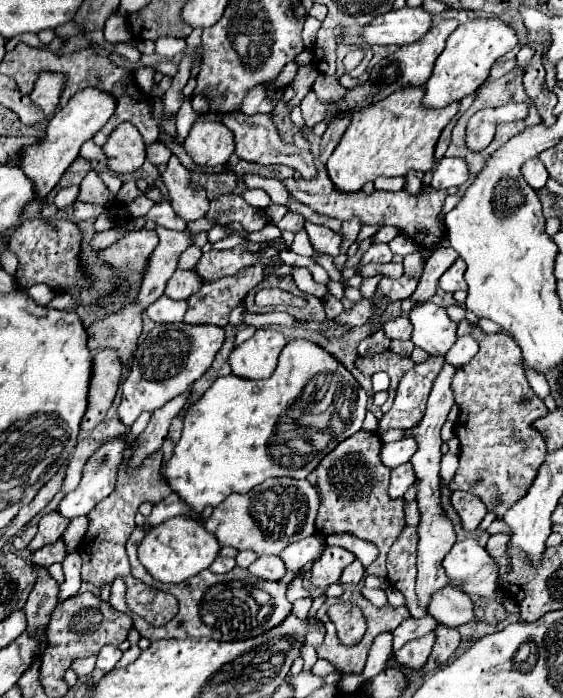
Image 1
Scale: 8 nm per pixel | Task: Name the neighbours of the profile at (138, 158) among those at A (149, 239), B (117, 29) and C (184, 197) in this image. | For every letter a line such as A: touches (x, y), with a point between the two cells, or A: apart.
A: apart
B: apart
C: apart

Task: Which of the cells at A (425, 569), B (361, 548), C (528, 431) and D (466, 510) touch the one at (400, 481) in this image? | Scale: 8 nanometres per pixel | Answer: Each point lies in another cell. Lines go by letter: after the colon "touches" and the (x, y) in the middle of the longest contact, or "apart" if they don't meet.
A: touches (413, 470)
B: apart
C: apart
D: apart

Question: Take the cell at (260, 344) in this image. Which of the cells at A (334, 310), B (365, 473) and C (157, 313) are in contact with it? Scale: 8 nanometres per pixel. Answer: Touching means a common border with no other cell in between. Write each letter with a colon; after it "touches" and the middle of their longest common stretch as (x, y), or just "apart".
A: apart
B: apart
C: apart

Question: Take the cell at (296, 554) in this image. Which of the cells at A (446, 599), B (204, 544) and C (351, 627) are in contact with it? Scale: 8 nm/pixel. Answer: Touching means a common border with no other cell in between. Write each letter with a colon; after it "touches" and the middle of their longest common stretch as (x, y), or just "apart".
A: apart
B: apart
C: apart

